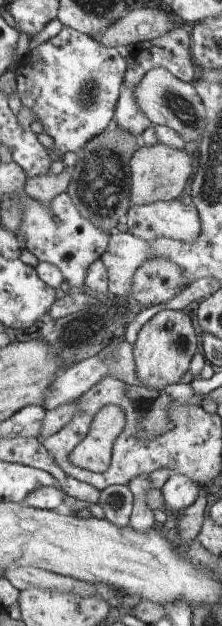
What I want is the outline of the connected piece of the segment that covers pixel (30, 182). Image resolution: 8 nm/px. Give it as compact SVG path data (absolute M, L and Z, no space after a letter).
M65 167L65 171L61 174L45 174L45 176L28 178L25 193L29 194L29 198L33 198L33 200L51 206L53 198L57 198L61 193L67 193L73 175L73 169Z

